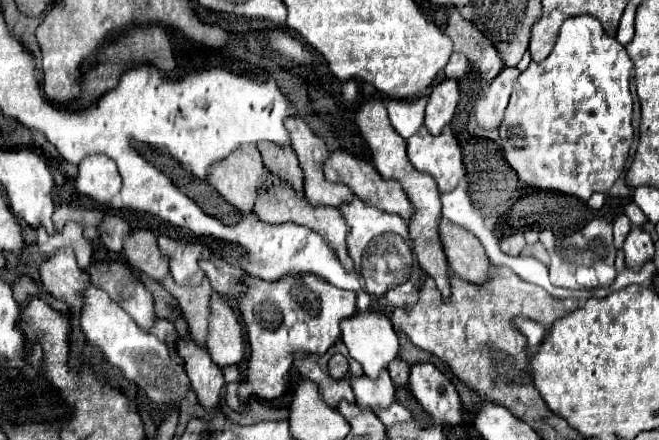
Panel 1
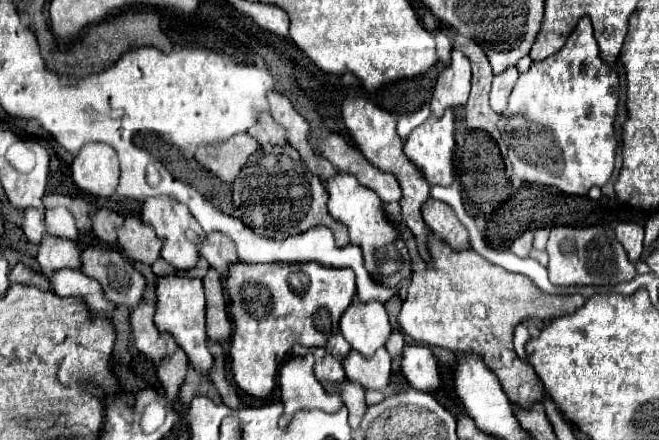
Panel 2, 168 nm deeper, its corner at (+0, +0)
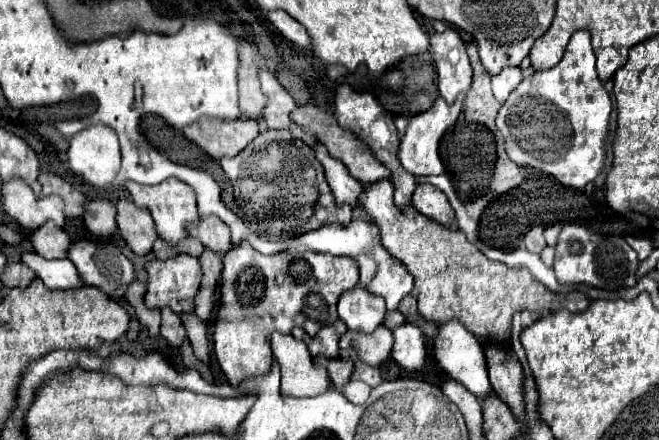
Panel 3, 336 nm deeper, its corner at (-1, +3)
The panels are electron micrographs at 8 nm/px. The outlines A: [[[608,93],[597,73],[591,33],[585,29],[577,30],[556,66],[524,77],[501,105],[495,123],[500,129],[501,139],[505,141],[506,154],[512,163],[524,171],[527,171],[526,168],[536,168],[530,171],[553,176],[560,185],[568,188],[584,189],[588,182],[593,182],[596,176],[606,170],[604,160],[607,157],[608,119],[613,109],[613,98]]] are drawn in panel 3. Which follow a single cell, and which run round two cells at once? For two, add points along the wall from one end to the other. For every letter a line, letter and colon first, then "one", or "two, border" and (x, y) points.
A: one

